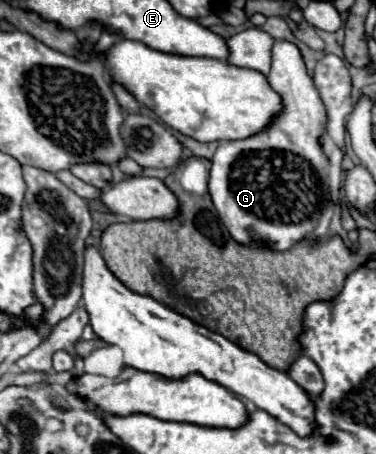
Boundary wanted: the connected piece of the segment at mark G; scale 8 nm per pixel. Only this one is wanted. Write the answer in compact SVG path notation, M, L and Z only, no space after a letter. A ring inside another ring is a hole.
M276 41L272 47L272 71L268 73L268 81L272 89L276 89L284 101L284 113L276 117L272 129L258 133L256 137L248 137L244 141L222 141L212 159L212 175L208 181L208 189L216 211L230 231L232 239L242 245L262 243L272 251L292 249L296 243L304 241L312 229L318 225L322 211L332 205L322 191L320 179L324 177L324 169L330 167L330 159L320 145L320 137L326 133L328 113L326 107L312 83L306 75L306 67L302 55L294 43Z

